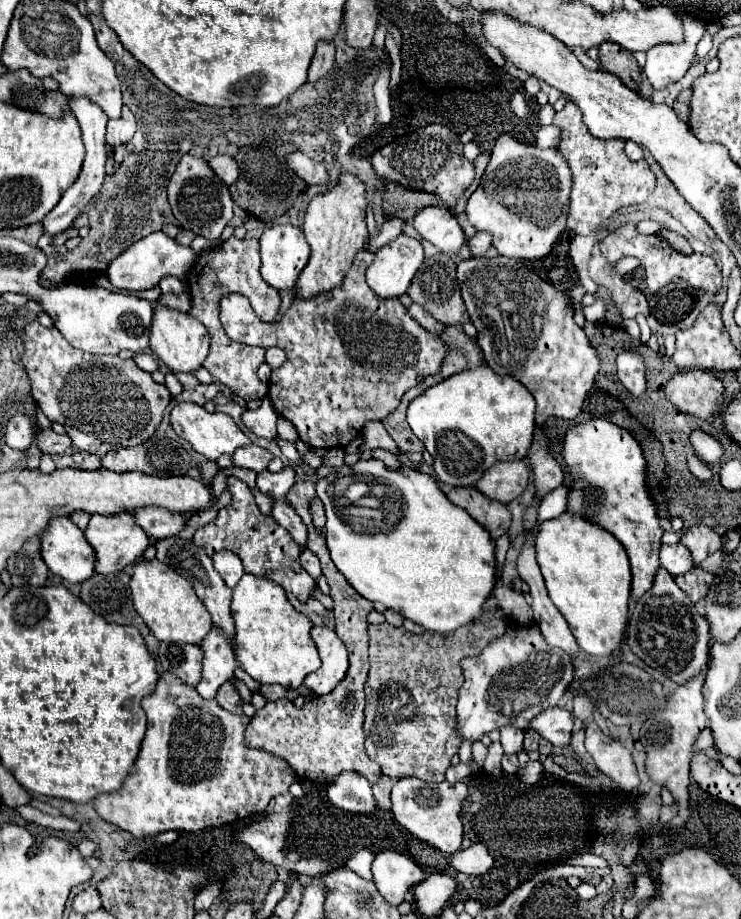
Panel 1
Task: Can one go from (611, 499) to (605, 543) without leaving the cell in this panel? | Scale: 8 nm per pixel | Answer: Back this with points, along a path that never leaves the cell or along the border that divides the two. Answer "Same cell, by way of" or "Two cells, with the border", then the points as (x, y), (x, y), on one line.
Two cells, with the border (566, 511), (571, 512), (571, 515), (585, 518), (588, 522), (607, 530), (624, 546), (631, 566), (631, 599)

